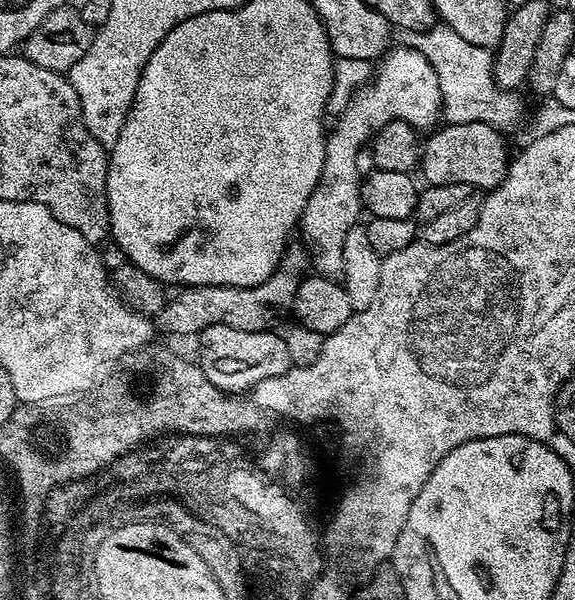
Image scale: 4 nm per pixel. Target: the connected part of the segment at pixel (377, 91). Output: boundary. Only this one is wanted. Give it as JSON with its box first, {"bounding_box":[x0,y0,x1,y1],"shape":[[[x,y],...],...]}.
{"bounding_box":[299,45,442,275],"shape":[[[412,45],[395,47],[380,60],[381,68],[378,71],[376,68],[369,82],[364,87],[357,88],[347,109],[336,116],[334,123],[337,124],[334,127],[332,124],[325,140],[323,173],[311,197],[307,197],[307,205],[303,209],[299,224],[299,235],[301,231],[305,238],[303,243],[311,256],[312,270],[318,275],[341,275],[343,240],[353,227],[358,226],[360,219],[357,218],[363,215],[362,176],[358,175],[355,169],[355,157],[359,157],[362,149],[372,140],[373,133],[396,119],[424,129],[429,126],[432,128],[442,118],[439,77],[431,61],[427,61],[427,57],[423,57],[423,53],[419,53]]]}

